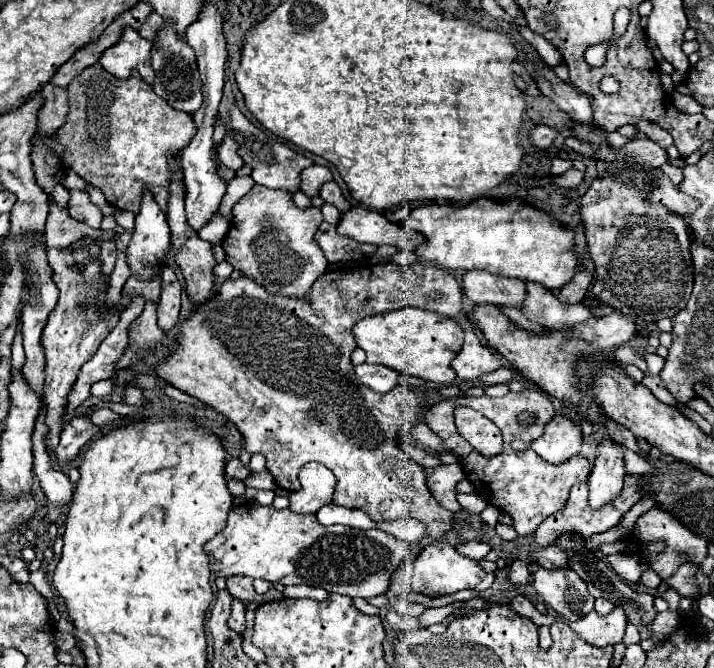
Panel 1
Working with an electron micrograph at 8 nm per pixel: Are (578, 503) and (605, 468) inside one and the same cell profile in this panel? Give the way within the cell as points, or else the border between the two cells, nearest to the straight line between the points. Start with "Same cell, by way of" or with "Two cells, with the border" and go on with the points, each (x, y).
Two cells, with the border (587, 482), (589, 487), (588, 503), (593, 512), (596, 512), (597, 510), (604, 508), (606, 505), (612, 504), (612, 501), (615, 501), (618, 497)

